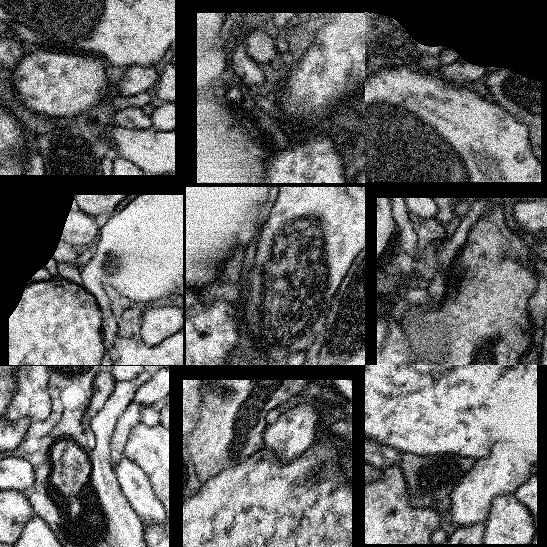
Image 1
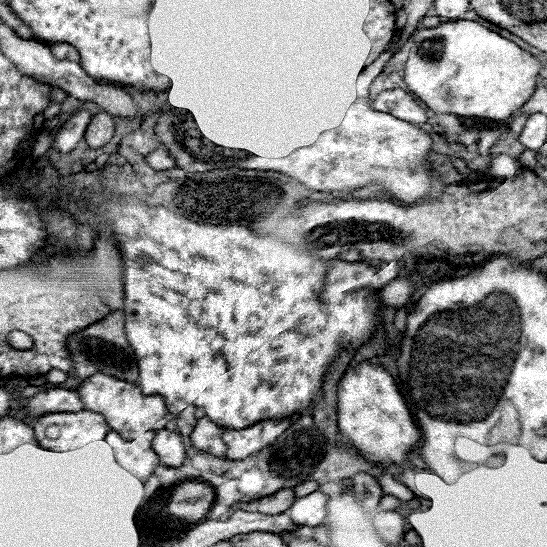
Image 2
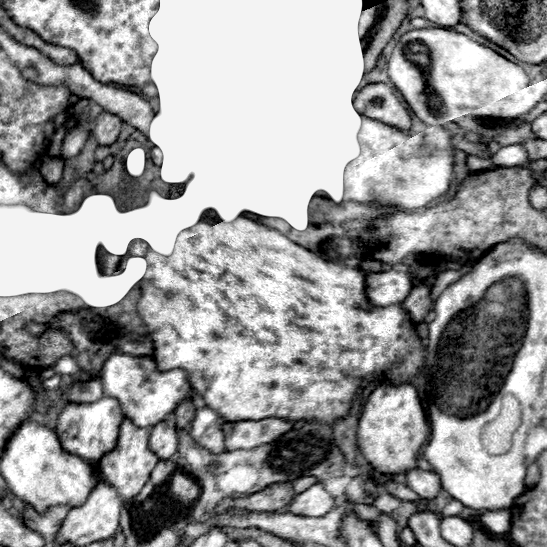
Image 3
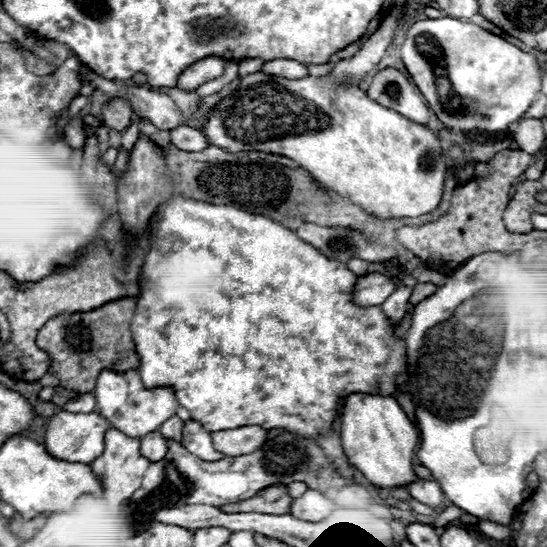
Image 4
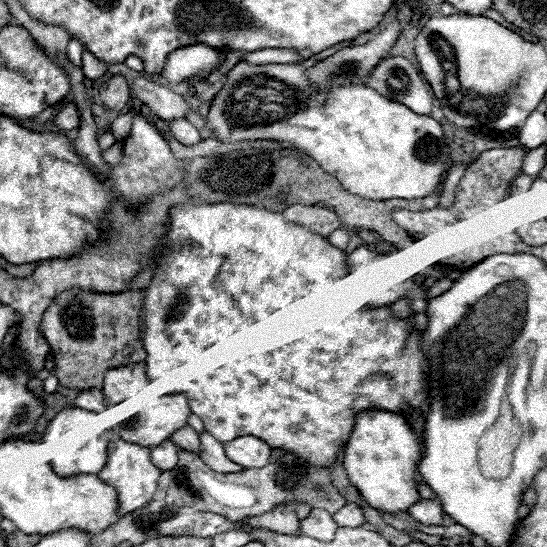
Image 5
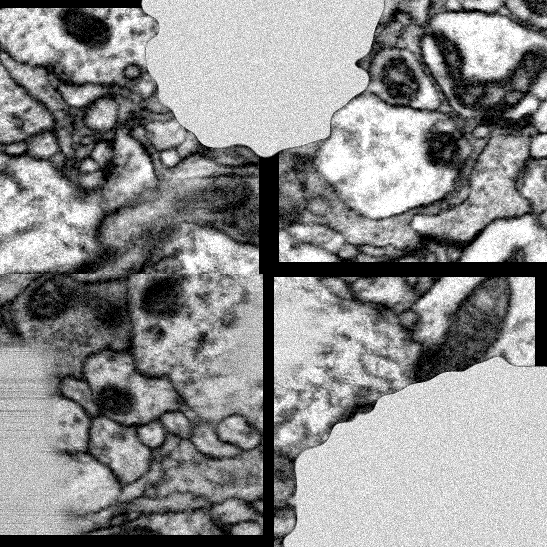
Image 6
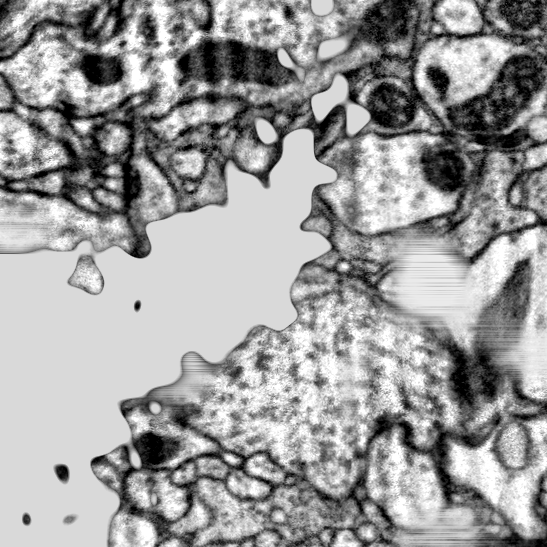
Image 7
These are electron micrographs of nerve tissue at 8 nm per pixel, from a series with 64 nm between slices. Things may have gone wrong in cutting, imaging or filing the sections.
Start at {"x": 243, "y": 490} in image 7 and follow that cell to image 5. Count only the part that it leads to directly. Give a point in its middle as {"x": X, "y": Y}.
{"x": 212, "y": 452}

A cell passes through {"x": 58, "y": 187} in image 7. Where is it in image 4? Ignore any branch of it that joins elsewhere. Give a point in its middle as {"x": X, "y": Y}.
{"x": 75, "y": 137}

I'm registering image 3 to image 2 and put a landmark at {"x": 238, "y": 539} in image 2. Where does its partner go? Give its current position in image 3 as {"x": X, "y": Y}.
{"x": 225, "y": 531}

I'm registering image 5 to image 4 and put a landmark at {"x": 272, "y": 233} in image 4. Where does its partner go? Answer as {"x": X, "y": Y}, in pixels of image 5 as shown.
{"x": 263, "y": 222}

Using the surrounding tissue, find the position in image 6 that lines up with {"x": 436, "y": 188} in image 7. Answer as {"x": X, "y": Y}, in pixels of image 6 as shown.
{"x": 439, "y": 171}

